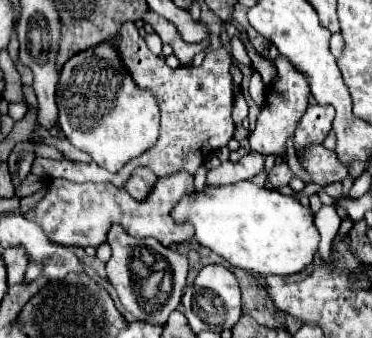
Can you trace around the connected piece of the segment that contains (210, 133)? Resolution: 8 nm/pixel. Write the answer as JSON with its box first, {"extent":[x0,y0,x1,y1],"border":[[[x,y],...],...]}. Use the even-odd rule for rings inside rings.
{"extent":[32,22,234,188],"border":[[[124,22],[118,40],[114,40],[114,48],[118,48],[118,56],[122,56],[122,62],[126,64],[126,70],[134,76],[138,88],[154,92],[158,106],[160,106],[160,142],[138,156],[136,160],[128,162],[126,168],[122,168],[118,174],[110,174],[104,168],[100,168],[94,162],[68,162],[68,160],[50,160],[50,158],[36,158],[32,164],[32,174],[42,178],[66,178],[70,182],[112,182],[118,188],[124,188],[126,180],[130,180],[132,172],[138,166],[150,168],[158,178],[170,176],[170,172],[178,172],[178,168],[186,168],[186,172],[196,174],[196,170],[206,162],[210,154],[220,150],[228,144],[228,140],[234,136],[234,122],[232,122],[232,76],[230,76],[230,64],[232,56],[226,50],[208,52],[204,64],[192,68],[192,66],[180,66],[170,68],[160,56],[154,56],[144,38],[138,34],[138,28],[134,22]]]}

